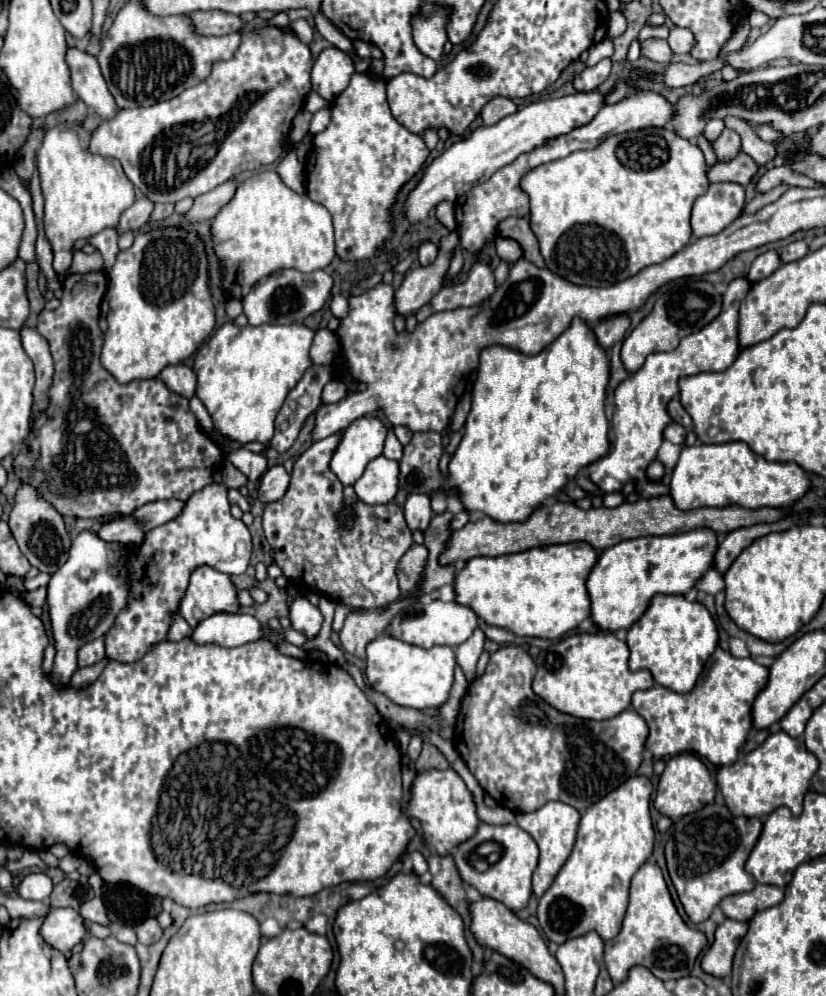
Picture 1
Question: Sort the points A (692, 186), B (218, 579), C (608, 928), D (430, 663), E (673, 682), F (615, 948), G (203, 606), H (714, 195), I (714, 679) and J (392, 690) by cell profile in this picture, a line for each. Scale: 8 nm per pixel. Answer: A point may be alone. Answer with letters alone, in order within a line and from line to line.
A
B G
C
D J
E
F
H
I

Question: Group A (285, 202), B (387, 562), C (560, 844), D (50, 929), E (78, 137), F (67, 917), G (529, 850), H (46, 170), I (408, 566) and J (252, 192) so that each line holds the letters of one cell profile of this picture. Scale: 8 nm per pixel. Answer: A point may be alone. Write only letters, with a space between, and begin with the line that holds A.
A J
B
C
D F
E H
G
I

